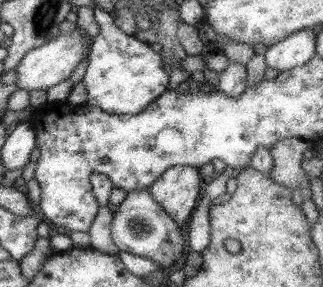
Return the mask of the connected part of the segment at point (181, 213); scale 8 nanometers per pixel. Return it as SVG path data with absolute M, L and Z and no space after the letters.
M176 165L167 168L149 189L154 200L178 224L191 217L200 194L200 169Z

